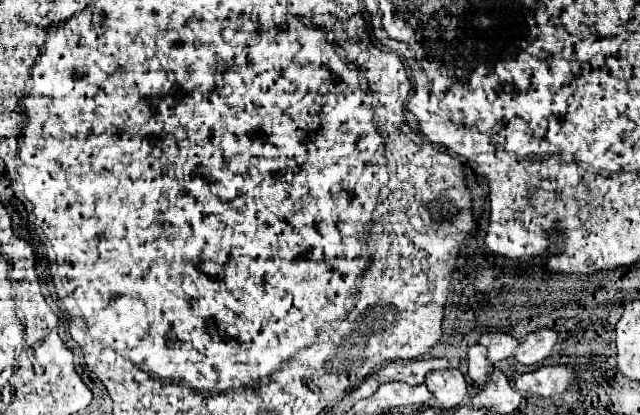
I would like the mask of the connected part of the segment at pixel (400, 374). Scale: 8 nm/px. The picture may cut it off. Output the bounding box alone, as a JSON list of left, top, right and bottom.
[380,359,446,385]

